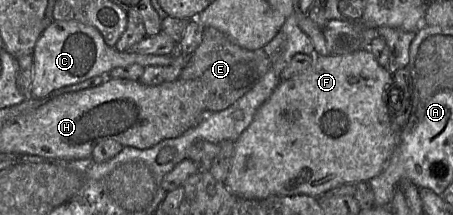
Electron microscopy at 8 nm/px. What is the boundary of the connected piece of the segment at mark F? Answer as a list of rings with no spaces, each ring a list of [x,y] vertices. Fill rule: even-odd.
[[[360,49],[345,54],[330,54],[327,56],[317,55],[310,67],[295,76],[281,80],[269,98],[257,109],[252,123],[245,129],[234,142],[234,152],[231,167],[224,183],[229,191],[237,198],[265,199],[269,196],[295,196],[307,195],[320,198],[326,192],[348,184],[368,182],[379,175],[399,144],[399,132],[394,123],[390,110],[387,108],[386,96],[389,89],[398,91],[393,85],[393,74],[381,66],[375,56],[368,49]]]

